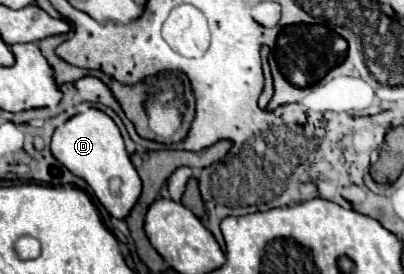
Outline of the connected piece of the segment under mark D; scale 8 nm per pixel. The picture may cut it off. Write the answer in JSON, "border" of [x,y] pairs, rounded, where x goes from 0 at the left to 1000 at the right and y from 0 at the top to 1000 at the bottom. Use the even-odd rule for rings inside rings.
{"border":[[[215,398],[156,456],[146,456],[131,485],[126,515],[126,558],[146,595],[156,595],[186,646],[200,646],[215,661],[215,675],[230,690],[245,741],[290,799],[309,799],[324,755],[334,748],[344,704],[349,704],[349,653],[334,624],[334,609],[319,588],[319,558],[309,551],[304,500],[280,449],[270,420],[260,420],[245,398]],[[280,650],[300,657],[295,704],[280,704],[270,690],[270,661]]]}

